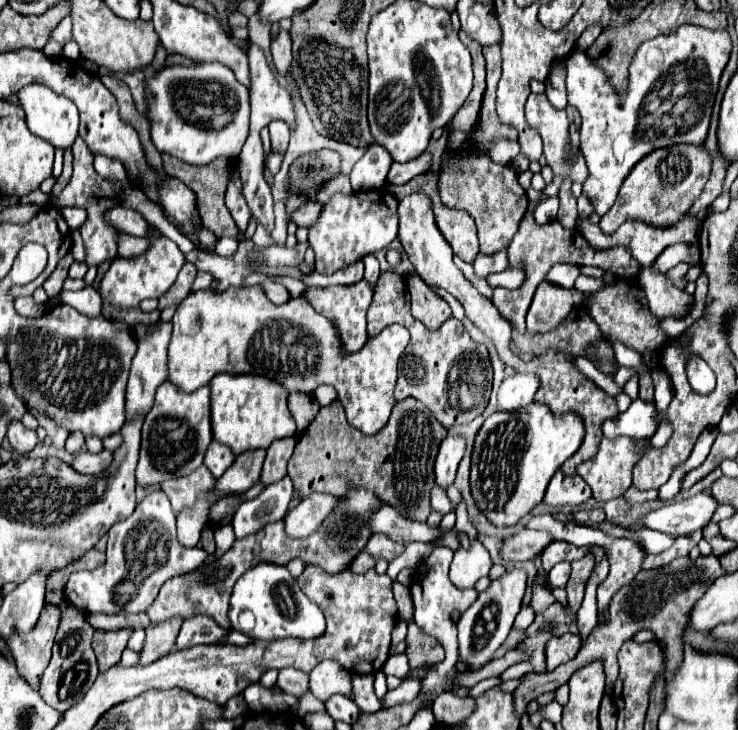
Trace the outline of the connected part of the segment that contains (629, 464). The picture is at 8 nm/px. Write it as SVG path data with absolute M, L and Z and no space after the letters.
M602 438L596 458L578 466L578 474L590 484L598 502L614 500L632 486L632 468L640 458L630 438Z

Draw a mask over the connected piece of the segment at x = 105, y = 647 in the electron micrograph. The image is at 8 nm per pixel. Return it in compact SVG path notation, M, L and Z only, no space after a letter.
M120 628L120 630L96 630L96 638L94 638L94 652L98 658L98 666L100 672L112 668L114 664L120 662L120 654L126 648L128 636L130 636L130 628Z

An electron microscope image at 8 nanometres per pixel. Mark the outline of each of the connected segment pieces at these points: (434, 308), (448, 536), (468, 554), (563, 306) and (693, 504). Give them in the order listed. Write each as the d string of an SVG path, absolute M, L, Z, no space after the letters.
M416 274L407 278L410 294L411 312L430 328L438 328L444 320L452 318L452 310L448 303L432 291Z
M380 504L380 508L372 510L370 514L370 530L372 532L382 532L390 540L408 544L408 542L430 542L438 540L438 544L444 544L452 550L460 546L460 540L456 532L446 532L440 534L438 528L430 528L426 522L414 522L408 518L402 518L392 506Z
M472 536L470 546L460 546L454 552L452 560L452 582L458 588L472 588L480 578L488 576L492 568L492 558L490 552L484 548L484 544Z
M542 282L534 294L526 316L526 332L530 334L546 334L558 328L564 318L578 308L584 300L584 294L576 288L562 288L550 282Z
M700 492L694 498L686 498L682 502L662 506L650 512L644 518L644 526L670 532L674 536L684 536L704 528L712 520L716 508L718 500L708 492Z

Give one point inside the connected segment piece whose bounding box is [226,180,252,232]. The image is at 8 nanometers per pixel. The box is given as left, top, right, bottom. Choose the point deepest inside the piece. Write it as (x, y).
(235, 201)

